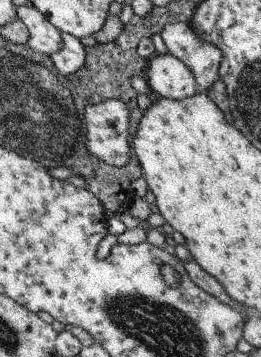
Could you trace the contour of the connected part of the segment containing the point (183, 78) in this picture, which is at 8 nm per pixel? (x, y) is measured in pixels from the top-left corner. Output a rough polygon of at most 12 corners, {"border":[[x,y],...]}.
{"border":[[154,53],[144,77],[163,98],[199,93],[192,71],[172,53]]}

